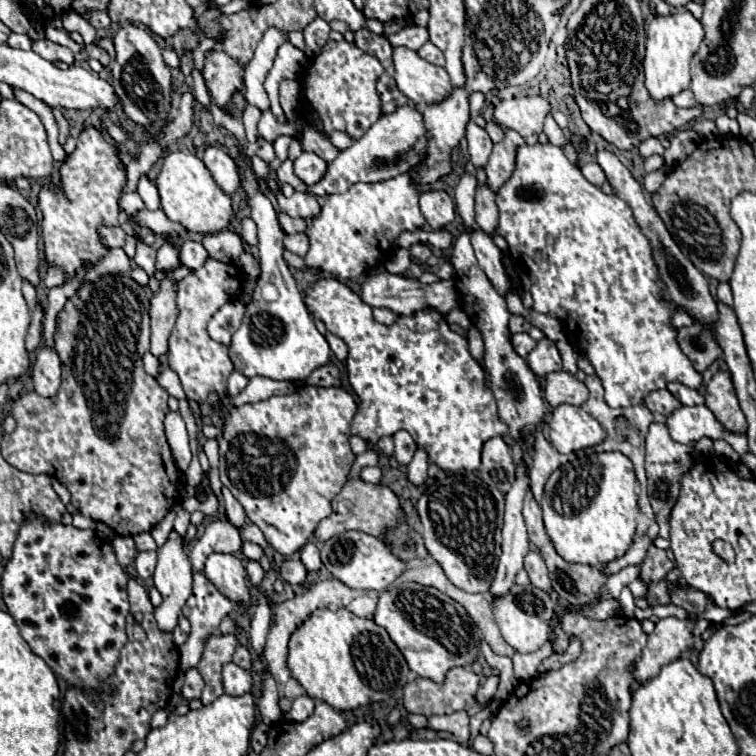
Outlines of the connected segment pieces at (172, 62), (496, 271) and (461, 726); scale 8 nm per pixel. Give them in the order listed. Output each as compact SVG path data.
M164 48L162 50L162 55L165 63L170 68L179 67L181 65L182 56L185 54L185 51L177 52L173 49Z
M482 229L468 231L468 233L472 235L472 245L474 245L476 259L482 267L482 271L486 273L486 277L490 279L494 289L502 297L506 297L512 291L512 285L510 285L510 279L508 279L508 275L504 271L504 265L502 265L502 251L494 245L492 237L486 235Z
M458 711L458 713L452 713L452 715L432 715L428 719L426 729L450 731L462 745L468 745L468 739L470 739L468 713L466 711Z

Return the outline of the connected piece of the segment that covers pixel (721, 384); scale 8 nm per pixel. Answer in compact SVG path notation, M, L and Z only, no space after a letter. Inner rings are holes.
M718 371L710 383L706 385L704 393L706 407L714 413L714 417L722 423L722 427L730 433L744 433L746 431L746 419L738 405L736 391L730 379L728 371Z

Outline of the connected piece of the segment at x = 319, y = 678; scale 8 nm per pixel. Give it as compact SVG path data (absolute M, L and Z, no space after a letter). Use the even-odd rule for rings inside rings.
M316 609L302 625L298 625L288 641L288 669L292 677L304 687L308 697L322 699L338 711L390 699L398 689L406 685L410 673L406 659L402 657L400 649L394 645L386 629L378 627L372 619L356 617L348 609Z

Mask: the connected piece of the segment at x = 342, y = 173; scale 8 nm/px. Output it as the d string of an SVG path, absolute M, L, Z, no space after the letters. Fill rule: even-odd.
M408 103L396 109L390 115L382 115L352 147L338 153L338 157L328 163L324 177L310 187L310 193L318 197L328 197L332 193L346 193L354 183L366 181L376 183L384 179L392 179L400 173L410 171L426 157L426 131L422 123L420 111Z

